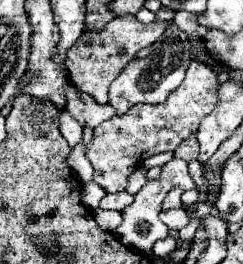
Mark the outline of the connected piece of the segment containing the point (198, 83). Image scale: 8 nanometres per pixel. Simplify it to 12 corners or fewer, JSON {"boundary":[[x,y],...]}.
{"boundary":[[200,61],[164,103],[94,129],[94,181],[122,191],[144,159],[174,151],[216,105]]}

